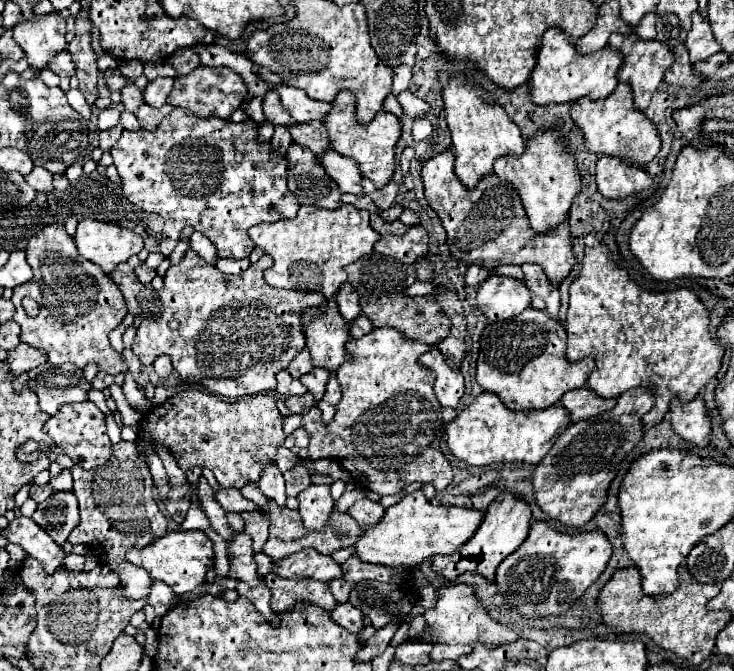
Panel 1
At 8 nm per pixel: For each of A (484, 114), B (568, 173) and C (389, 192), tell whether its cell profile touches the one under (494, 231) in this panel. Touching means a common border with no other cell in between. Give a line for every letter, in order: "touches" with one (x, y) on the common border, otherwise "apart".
A: touches (459, 178)
B: touches (523, 205)
C: apart

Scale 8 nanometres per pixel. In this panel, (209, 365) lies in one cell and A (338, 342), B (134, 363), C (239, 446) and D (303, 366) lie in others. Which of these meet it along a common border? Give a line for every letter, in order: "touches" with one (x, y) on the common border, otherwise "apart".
A: touches (305, 319)
B: touches (137, 356)
C: touches (258, 394)
D: touches (295, 357)

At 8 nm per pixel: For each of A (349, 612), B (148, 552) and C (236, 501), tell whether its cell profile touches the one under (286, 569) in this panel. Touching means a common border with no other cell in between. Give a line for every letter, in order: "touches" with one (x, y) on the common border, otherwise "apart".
A: apart
B: apart
C: apart

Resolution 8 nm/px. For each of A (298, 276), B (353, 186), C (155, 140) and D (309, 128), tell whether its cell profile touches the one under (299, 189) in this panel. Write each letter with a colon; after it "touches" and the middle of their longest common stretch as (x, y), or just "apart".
A: touches (322, 207)
B: touches (329, 173)
C: touches (287, 183)
D: touches (305, 145)

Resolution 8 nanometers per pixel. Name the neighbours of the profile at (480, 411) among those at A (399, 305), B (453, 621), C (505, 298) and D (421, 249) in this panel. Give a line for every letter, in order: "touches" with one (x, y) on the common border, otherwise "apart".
A: apart
B: apart
C: apart
D: apart

